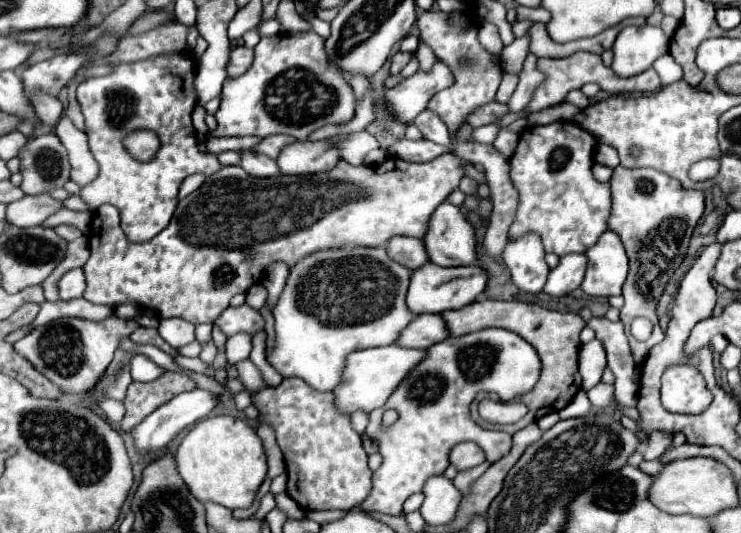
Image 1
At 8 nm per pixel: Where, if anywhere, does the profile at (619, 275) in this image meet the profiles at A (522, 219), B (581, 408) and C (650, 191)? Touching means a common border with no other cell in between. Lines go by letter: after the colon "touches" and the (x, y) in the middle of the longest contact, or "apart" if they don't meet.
A: touches (596, 240)
B: apart
C: touches (626, 255)

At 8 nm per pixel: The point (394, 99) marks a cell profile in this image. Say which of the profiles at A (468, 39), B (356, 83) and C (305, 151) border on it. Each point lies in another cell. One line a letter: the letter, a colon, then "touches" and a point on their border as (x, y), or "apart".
A: touches (446, 87)
B: apart
C: apart

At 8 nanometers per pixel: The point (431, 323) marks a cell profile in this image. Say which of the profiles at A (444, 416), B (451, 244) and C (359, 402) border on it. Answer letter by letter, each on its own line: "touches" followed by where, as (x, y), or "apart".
A: touches (436, 342)
B: apart
C: touches (408, 347)

